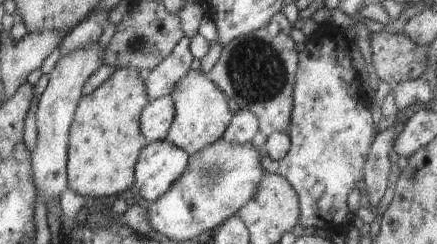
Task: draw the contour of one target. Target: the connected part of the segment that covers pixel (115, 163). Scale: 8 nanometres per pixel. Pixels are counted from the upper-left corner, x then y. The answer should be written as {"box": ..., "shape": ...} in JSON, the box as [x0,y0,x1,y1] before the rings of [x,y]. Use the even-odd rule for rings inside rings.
{"box":[67,68,150,202],"shape":[[[115,68],[112,75],[92,93],[80,98],[69,129],[67,149],[67,178],[69,187],[80,195],[88,195],[90,202],[110,195],[121,195],[135,185],[135,163],[139,153],[148,143],[140,131],[141,111],[150,101],[144,80],[136,68]]]}

